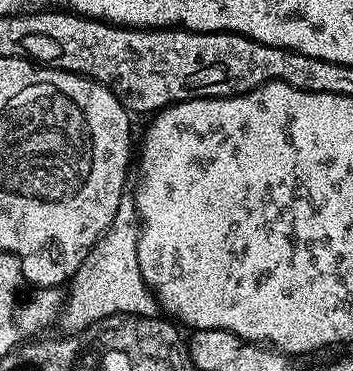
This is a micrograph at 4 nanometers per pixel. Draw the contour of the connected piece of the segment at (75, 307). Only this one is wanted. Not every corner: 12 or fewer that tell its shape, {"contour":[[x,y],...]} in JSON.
{"contour":[[137,201],[68,281],[62,333],[112,316],[157,316],[139,270]]}

